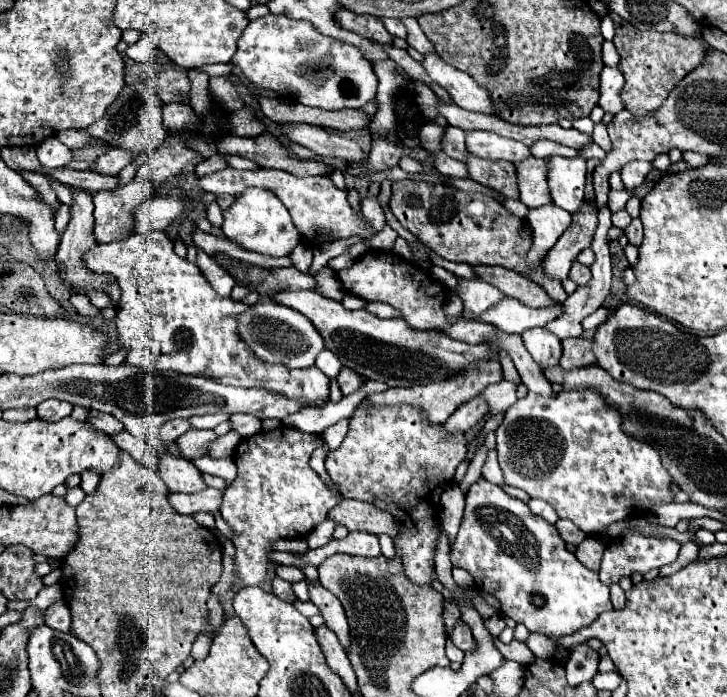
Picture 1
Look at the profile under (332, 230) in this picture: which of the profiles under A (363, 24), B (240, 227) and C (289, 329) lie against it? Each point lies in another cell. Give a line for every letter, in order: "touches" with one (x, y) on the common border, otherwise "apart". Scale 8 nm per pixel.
A: apart
B: touches (282, 204)
C: apart

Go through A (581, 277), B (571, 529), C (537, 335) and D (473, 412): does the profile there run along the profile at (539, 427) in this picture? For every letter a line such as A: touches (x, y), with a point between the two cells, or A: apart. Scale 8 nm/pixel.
A: apart
B: touches (575, 524)
C: touches (529, 353)
D: apart

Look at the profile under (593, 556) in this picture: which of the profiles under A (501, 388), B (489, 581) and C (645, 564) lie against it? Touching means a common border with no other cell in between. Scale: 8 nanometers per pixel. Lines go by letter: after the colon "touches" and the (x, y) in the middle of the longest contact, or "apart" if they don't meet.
A: apart
B: touches (584, 564)
C: touches (602, 558)

